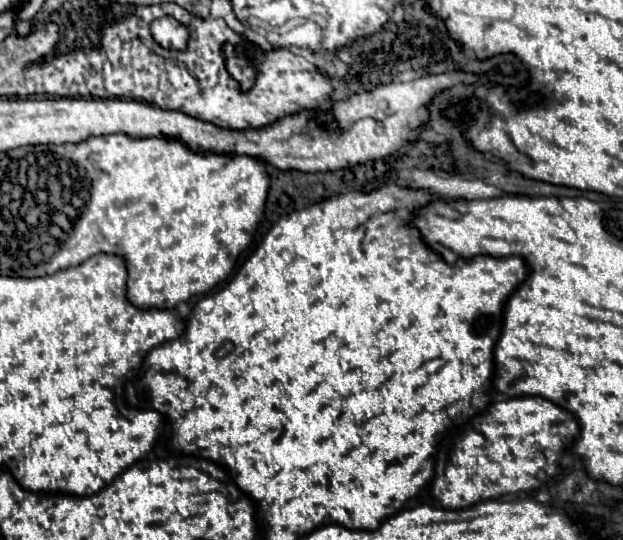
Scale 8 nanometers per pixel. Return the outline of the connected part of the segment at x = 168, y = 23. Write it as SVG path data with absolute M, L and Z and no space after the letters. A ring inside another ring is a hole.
M163 16L151 22L151 36L165 50L187 50L189 28L173 16Z

